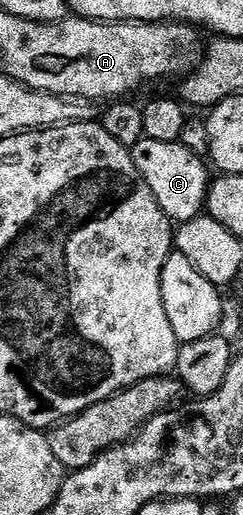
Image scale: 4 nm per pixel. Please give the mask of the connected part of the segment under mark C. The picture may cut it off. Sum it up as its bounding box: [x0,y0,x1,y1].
[130,137,209,224]

